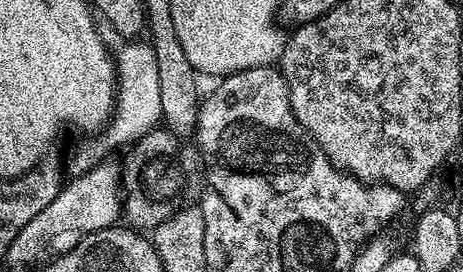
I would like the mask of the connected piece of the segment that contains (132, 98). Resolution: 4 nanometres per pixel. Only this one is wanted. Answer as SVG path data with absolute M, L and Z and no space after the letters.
M133 40L123 43L119 52L115 53L115 76L118 87L115 93L114 113L110 123L99 133L87 135L80 146L76 147L65 169L69 177L83 176L95 169L96 166L109 159L118 148L127 147L134 143L150 129L157 127L162 120L160 100L160 77L158 77L158 64L153 46L149 43Z

